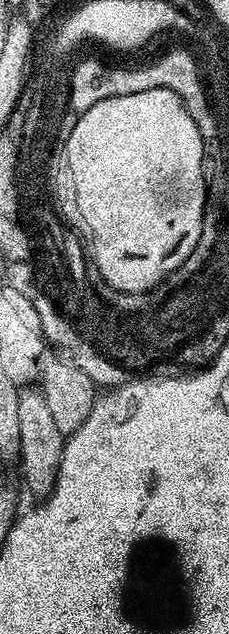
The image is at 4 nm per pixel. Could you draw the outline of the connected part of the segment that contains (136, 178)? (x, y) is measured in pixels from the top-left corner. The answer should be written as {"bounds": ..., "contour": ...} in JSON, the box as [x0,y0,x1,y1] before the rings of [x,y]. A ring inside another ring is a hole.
{"bounds":[65,89,206,293],"contour":[[[151,89],[130,95],[118,95],[114,99],[102,99],[94,103],[90,111],[75,118],[65,143],[66,173],[72,176],[72,193],[76,196],[76,209],[88,228],[89,239],[92,240],[90,260],[97,265],[106,283],[120,293],[146,293],[157,288],[164,278],[171,275],[186,260],[190,251],[194,251],[194,243],[198,243],[198,235],[202,235],[206,194],[206,158],[203,155],[202,135],[190,114],[186,111],[176,113],[176,105],[178,109],[177,95],[169,89]]]}

